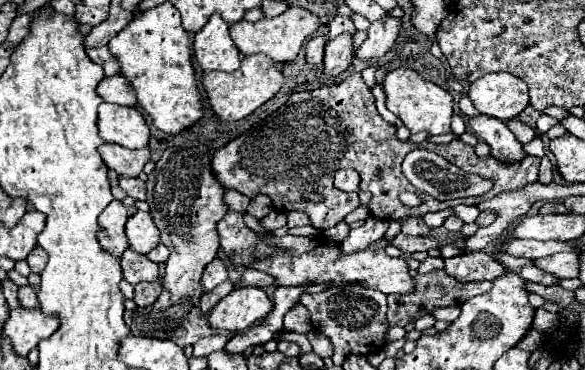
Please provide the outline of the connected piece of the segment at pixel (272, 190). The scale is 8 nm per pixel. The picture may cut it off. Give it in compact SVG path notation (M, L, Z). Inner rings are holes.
M352 74L340 84L324 86L312 92L296 92L288 98L288 102L270 114L266 120L240 134L226 146L218 148L212 156L212 172L216 180L226 190L236 190L246 198L254 198L256 194L264 194L272 200L272 208L280 212L302 210L310 216L310 224L316 230L328 230L344 220L354 208L360 206L358 192L342 192L334 188L334 172L340 168L354 168L360 174L360 190L372 192L372 200L368 204L370 214L382 220L398 220L404 216L424 216L428 212L436 212L454 204L478 204L482 198L466 198L462 202L440 202L430 196L424 196L424 204L416 208L408 208L398 200L398 194L404 190L416 192L416 188L402 174L402 160L408 152L416 148L436 150L440 156L456 164L458 168L486 176L494 182L494 188L486 198L498 196L502 192L512 192L524 188L530 182L538 180L540 158L526 156L516 164L500 164L492 156L476 156L474 148L464 144L460 138L448 144L432 144L432 142L400 142L396 138L396 128L382 120L374 106L374 96L370 88L364 84L360 74ZM316 190L324 194L322 202L306 202L302 192Z

